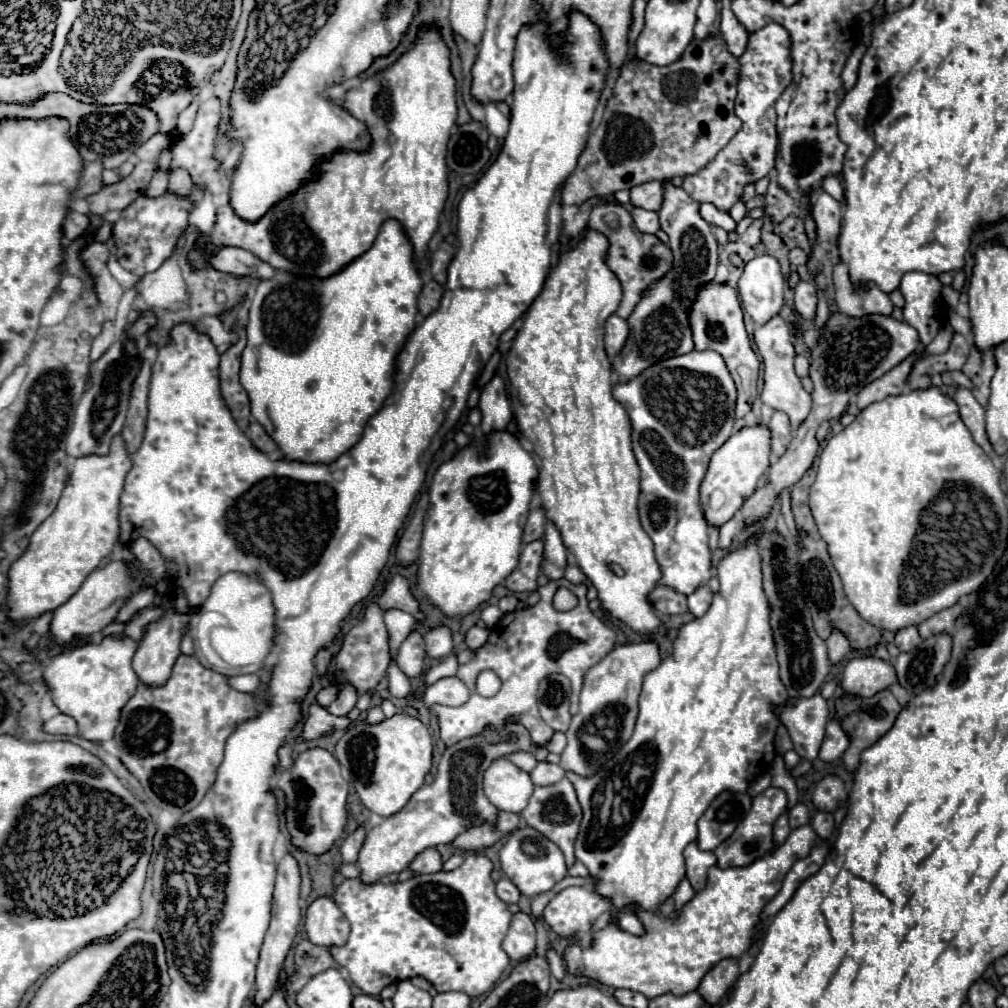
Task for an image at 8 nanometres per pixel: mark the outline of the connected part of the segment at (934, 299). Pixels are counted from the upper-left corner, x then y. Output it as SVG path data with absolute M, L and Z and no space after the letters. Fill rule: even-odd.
M907 272L899 286L905 298L905 322L919 332L923 344L929 344L947 320L941 288L939 278L925 272Z

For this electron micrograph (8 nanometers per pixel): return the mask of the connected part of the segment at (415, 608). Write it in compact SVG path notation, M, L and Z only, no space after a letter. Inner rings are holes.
M399 574L391 578L391 582L387 584L385 592L379 596L379 608L383 612L390 608L397 608L397 610L405 610L405 612L413 614L415 618L421 618L419 604L411 596L411 590L409 590L409 582Z

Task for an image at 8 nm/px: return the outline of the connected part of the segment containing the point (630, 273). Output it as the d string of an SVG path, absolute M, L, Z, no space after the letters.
M605 202L597 210L593 210L587 226L603 232L609 238L611 246L609 246L609 254L607 254L607 264L619 276L621 286L623 286L623 300L619 304L617 314L621 318L629 318L629 314L633 312L635 304L641 298L641 292L671 268L671 260L673 260L671 250L665 244L661 244L653 234L639 232L631 220L631 214L619 204Z

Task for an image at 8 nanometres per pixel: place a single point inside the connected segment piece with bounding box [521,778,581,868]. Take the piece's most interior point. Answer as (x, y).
(554, 810)

